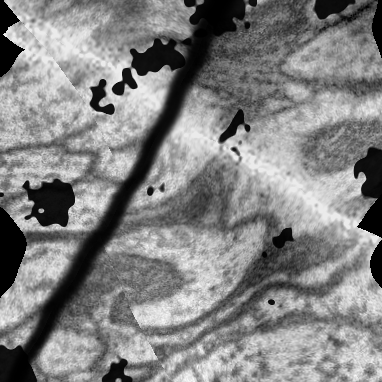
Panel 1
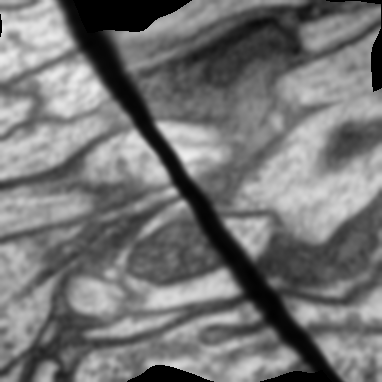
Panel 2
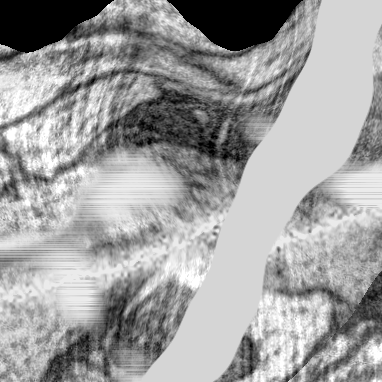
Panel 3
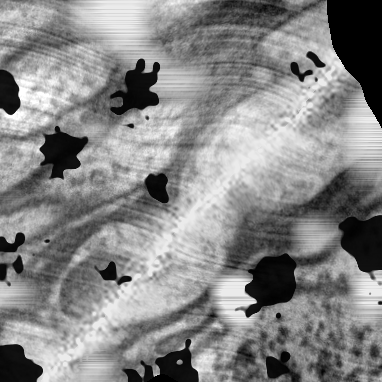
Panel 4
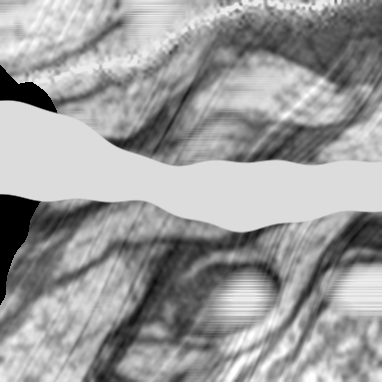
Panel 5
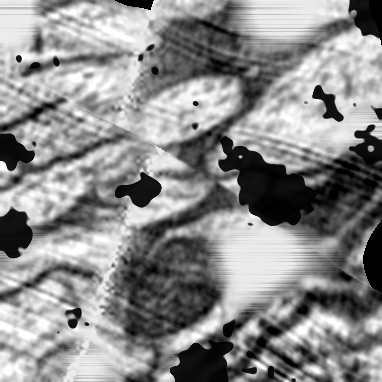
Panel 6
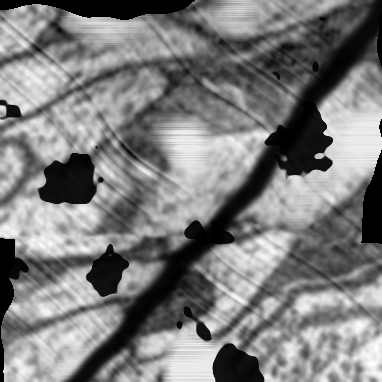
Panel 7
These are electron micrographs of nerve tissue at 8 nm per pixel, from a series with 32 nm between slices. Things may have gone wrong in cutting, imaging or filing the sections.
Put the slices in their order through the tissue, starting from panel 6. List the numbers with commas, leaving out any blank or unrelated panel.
6, 5, 7, 3, 2, 4, 1

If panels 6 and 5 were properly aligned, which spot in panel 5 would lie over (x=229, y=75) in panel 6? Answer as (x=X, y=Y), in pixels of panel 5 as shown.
(x=341, y=84)

